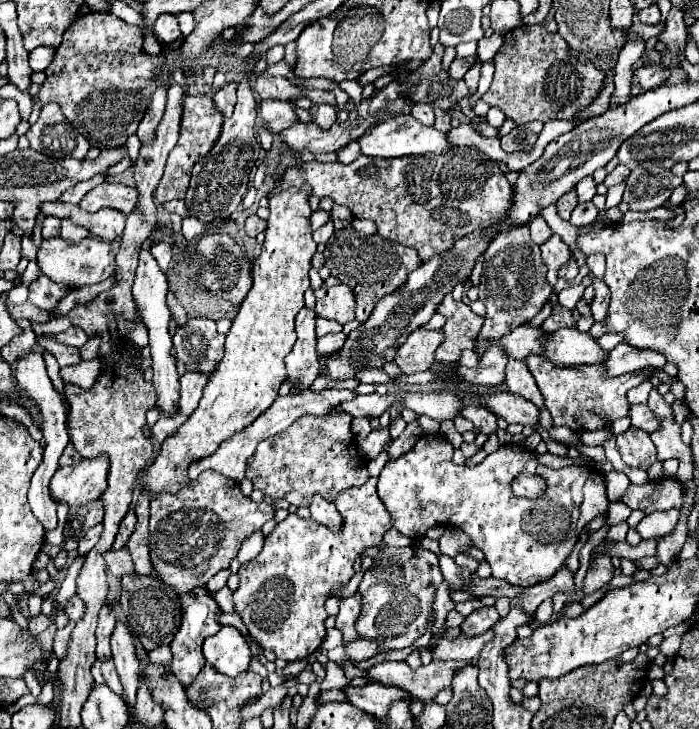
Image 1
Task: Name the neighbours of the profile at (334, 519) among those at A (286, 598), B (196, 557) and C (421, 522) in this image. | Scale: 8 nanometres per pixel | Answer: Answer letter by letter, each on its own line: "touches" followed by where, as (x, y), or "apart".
A: touches (327, 525)
B: apart
C: apart

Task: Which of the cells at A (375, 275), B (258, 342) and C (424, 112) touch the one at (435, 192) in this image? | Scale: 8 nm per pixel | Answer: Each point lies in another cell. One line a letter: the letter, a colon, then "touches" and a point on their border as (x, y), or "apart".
A: touches (405, 245)
B: touches (298, 186)
C: apart

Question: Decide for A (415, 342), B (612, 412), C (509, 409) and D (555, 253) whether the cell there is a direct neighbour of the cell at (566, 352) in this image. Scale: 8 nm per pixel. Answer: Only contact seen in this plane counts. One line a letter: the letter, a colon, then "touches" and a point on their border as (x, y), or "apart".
A: apart
B: touches (568, 365)
C: apart
D: apart

